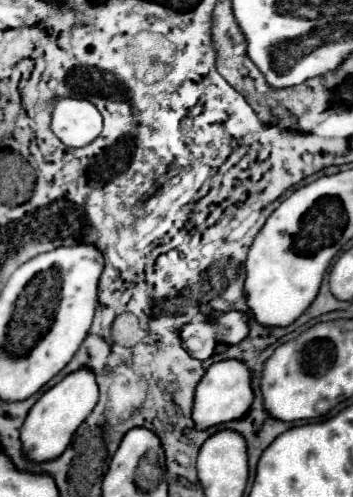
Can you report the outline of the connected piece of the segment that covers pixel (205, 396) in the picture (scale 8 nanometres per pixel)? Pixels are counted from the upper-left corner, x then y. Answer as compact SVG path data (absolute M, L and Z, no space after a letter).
M228 359L228 361L218 361L208 367L206 375L200 379L194 391L194 407L192 407L192 421L196 429L208 429L226 421L234 421L250 409L254 401L254 391L250 387L252 373L246 367L246 363Z

